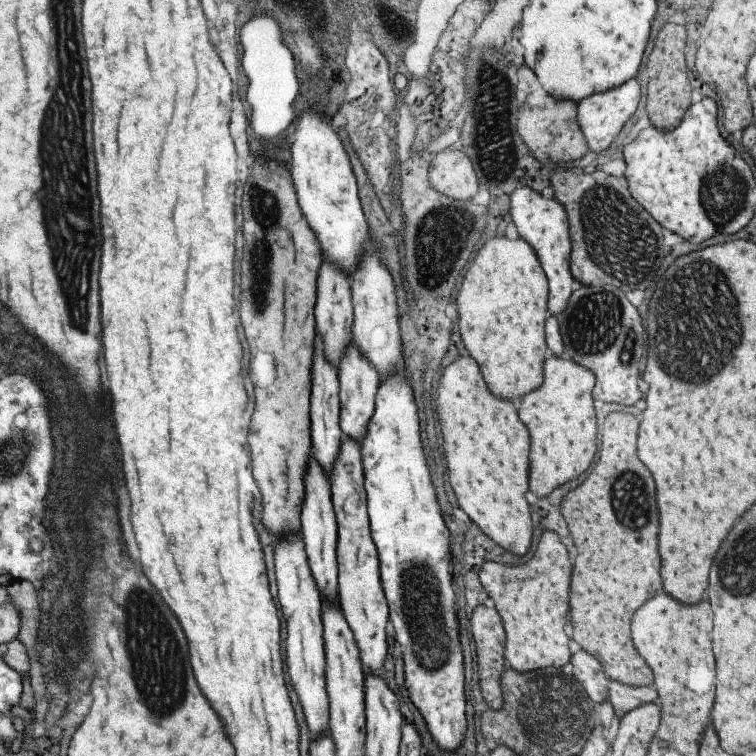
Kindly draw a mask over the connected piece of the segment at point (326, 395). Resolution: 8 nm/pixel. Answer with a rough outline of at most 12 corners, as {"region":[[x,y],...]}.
{"region":[[313,340],[310,456],[331,473],[343,436],[336,367]]}

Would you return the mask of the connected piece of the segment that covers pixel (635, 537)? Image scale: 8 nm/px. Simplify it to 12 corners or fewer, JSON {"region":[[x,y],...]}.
{"region":[[611,412],[560,512],[573,640],[648,687],[629,618],[661,590],[638,424]]}

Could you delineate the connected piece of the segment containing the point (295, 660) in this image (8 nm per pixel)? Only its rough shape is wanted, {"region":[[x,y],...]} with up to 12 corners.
{"region":[[301,530],[275,544],[285,670],[309,736],[328,730],[319,592]]}

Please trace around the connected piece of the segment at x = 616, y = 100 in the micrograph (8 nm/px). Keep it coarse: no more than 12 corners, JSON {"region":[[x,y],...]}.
{"region":[[635,78],[579,100],[587,152],[605,152],[639,98]]}

